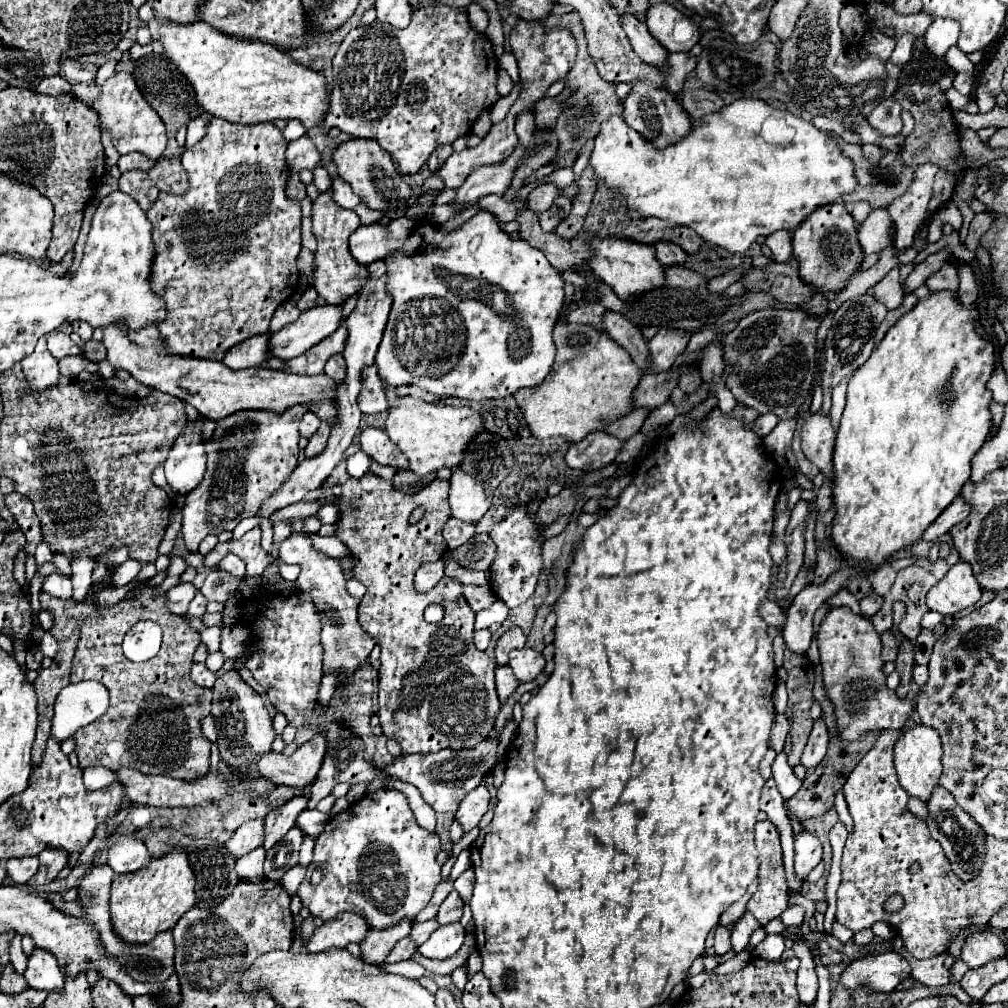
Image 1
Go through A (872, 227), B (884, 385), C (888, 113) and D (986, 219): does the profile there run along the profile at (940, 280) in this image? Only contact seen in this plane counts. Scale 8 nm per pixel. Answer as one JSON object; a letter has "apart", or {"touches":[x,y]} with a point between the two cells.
{"A":"apart","B":{"touches":[944,290]},"C":"apart","D":"apart"}

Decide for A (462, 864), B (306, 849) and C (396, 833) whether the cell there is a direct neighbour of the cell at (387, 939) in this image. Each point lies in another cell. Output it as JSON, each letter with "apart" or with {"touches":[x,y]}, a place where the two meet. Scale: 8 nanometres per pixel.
{"A":"apart","B":"apart","C":{"touches":[392,925]}}

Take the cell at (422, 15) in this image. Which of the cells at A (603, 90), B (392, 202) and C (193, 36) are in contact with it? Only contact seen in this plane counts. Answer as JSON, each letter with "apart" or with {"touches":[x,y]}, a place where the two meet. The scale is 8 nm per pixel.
{"A":"apart","B":{"touches":[383,149]},"C":{"touches":[328,100]}}

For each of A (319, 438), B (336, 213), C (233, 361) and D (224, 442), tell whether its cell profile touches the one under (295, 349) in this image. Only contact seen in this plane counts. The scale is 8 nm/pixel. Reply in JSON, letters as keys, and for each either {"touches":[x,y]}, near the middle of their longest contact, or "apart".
{"A":"apart","B":{"touches":[333,304]},"C":{"touches":[267,346]},"D":"apart"}

